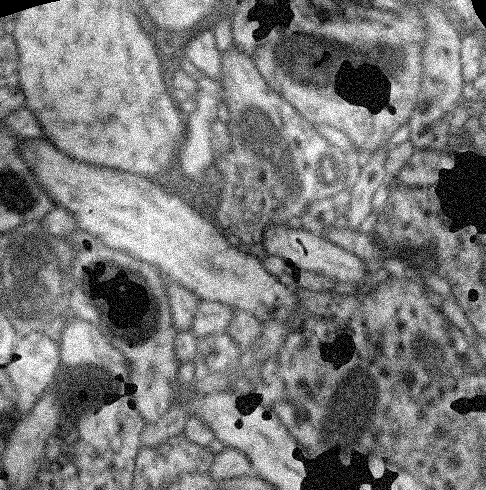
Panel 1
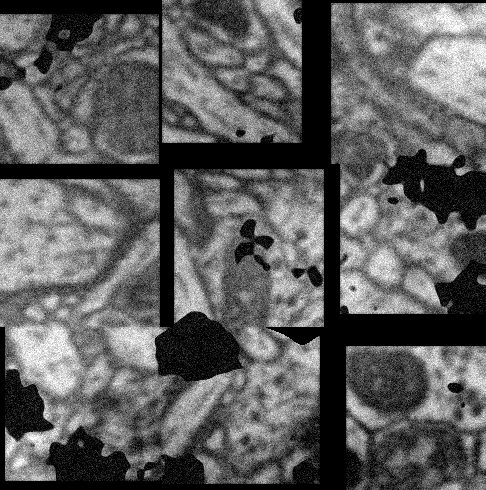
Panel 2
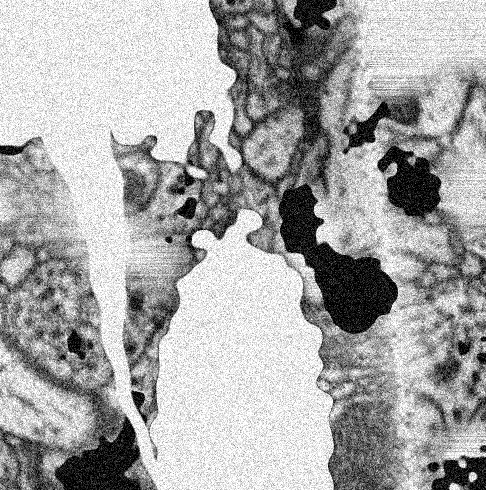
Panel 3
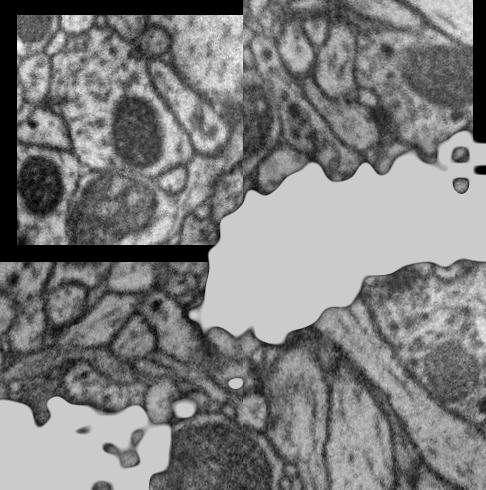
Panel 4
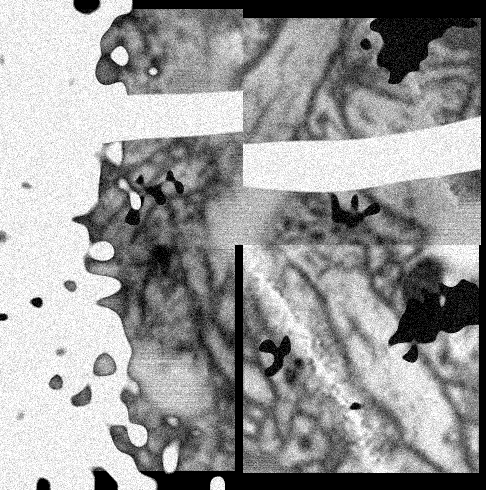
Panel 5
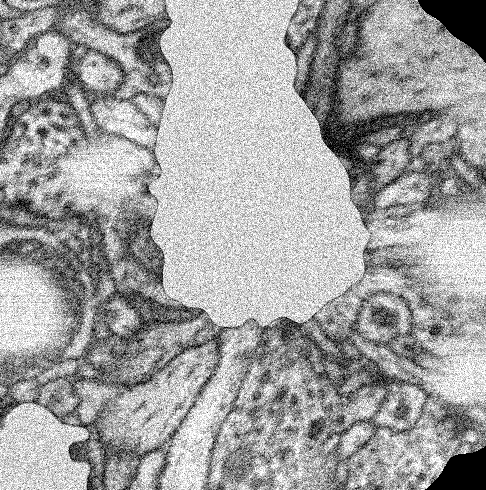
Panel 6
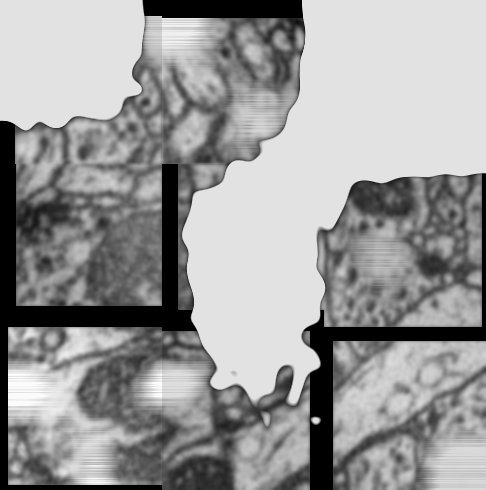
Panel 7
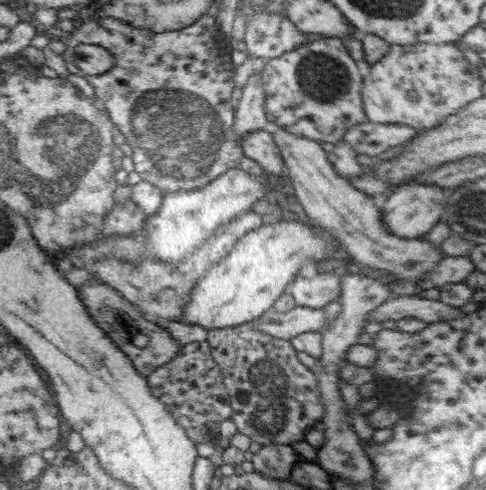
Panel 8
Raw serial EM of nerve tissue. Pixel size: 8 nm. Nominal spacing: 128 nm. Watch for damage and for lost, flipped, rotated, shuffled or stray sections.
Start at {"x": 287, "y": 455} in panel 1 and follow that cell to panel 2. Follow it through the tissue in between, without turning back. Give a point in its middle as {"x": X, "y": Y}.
{"x": 35, "y": 142}

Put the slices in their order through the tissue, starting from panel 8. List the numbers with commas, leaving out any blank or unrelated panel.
8, 7, 5, 3, 6, 4, 2, 1

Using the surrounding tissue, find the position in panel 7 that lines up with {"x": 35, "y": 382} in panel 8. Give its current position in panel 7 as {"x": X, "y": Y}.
{"x": 364, "y": 451}

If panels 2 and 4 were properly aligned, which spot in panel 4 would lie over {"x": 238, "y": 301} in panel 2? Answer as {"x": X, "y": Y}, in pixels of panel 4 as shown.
{"x": 448, "y": 66}

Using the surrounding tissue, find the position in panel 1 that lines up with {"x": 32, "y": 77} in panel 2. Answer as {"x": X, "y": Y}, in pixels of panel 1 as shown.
{"x": 158, "y": 420}

